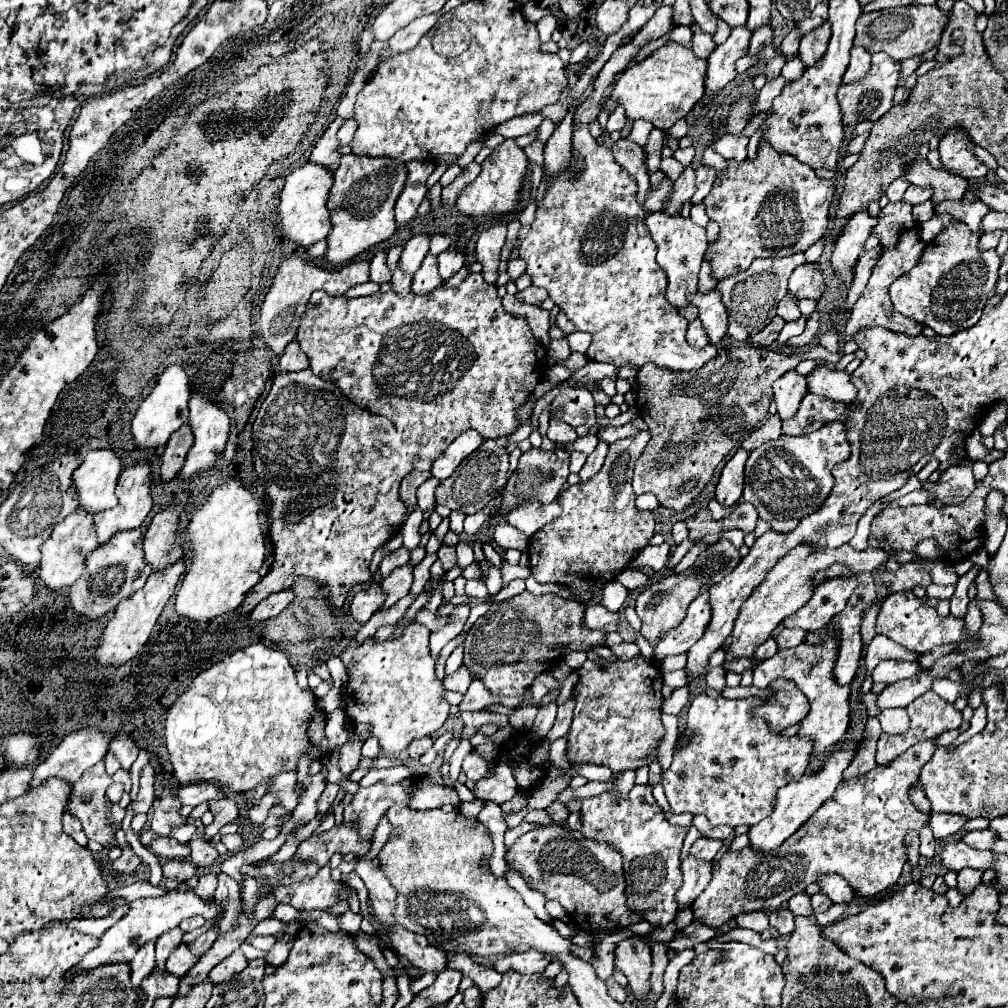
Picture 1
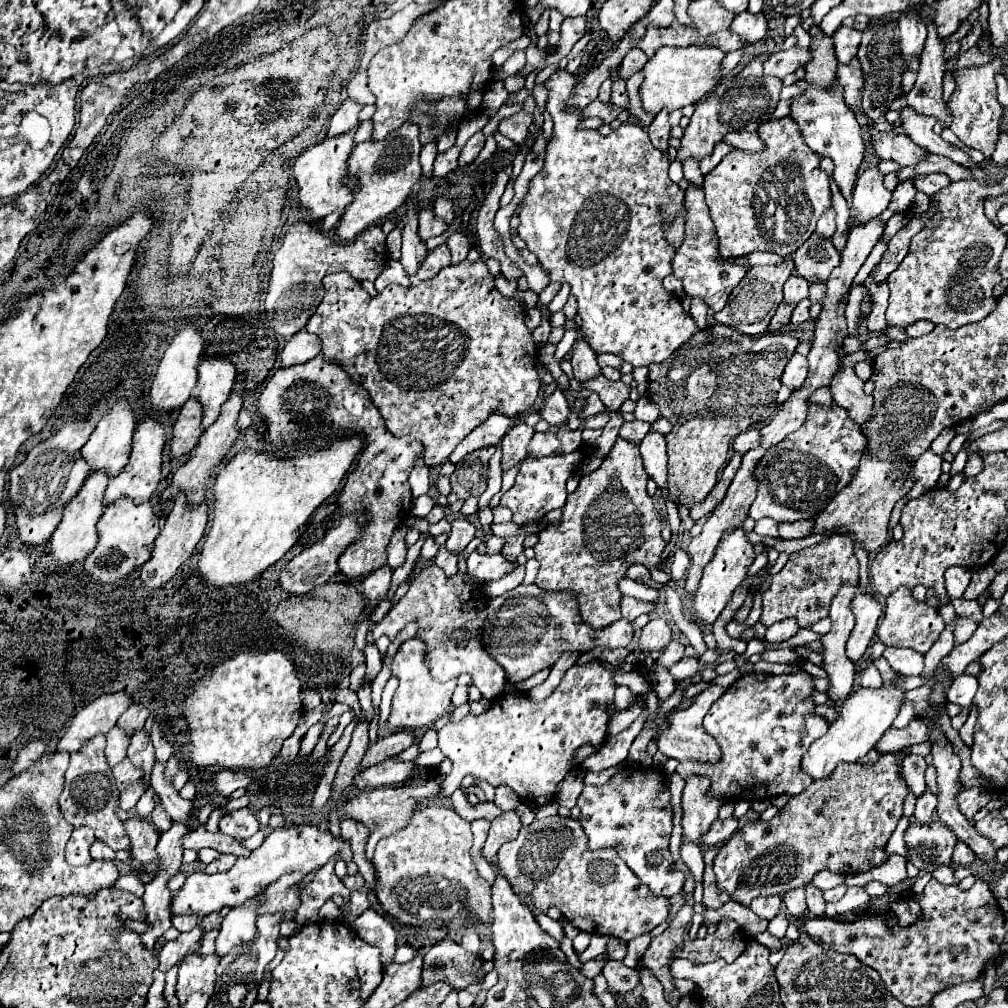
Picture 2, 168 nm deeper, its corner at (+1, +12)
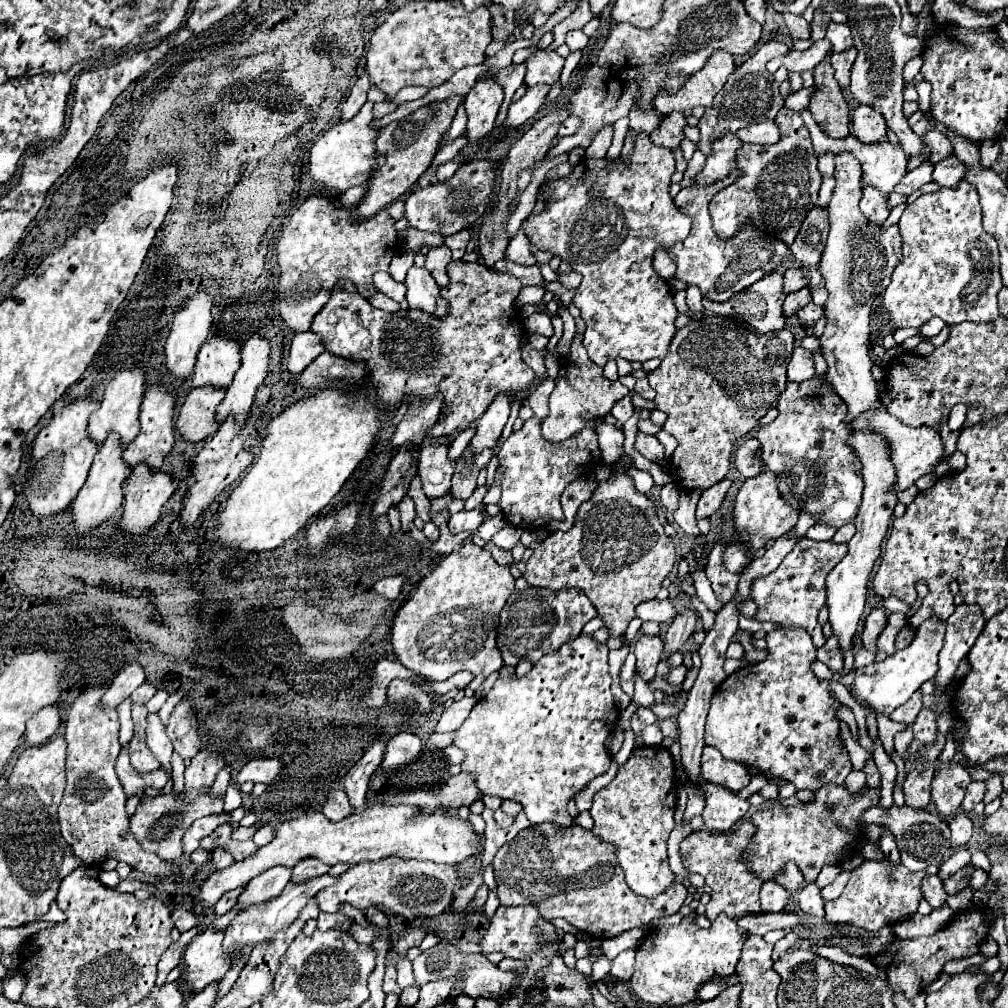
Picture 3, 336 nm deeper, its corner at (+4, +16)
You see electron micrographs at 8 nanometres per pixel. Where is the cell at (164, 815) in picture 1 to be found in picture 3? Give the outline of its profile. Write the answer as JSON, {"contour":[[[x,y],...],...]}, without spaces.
{"contour":[[[183,698],[171,712],[167,722],[167,736],[173,742],[173,750],[183,758],[193,758],[199,748],[199,722],[195,716],[195,706],[189,698]]]}

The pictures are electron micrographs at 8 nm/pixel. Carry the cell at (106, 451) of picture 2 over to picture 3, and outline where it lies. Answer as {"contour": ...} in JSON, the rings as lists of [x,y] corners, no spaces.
{"contour":[[[133,366],[129,370],[119,372],[107,384],[99,410],[93,412],[91,418],[89,418],[91,440],[101,444],[101,442],[105,442],[109,432],[117,432],[121,436],[123,448],[127,448],[127,444],[131,444],[139,434],[139,406],[141,406],[141,400],[143,400],[143,392],[145,392],[145,370],[141,366]]]}

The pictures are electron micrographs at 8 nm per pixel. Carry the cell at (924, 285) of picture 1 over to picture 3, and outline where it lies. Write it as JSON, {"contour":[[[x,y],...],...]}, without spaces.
{"contour":[[[963,180],[955,190],[941,188],[935,194],[923,194],[903,212],[899,232],[903,238],[903,256],[891,276],[891,284],[883,292],[883,306],[891,314],[897,328],[919,328],[933,316],[939,316],[947,326],[961,322],[985,324],[999,316],[997,294],[1003,288],[999,276],[999,250],[995,238],[983,230],[979,192],[973,188],[973,184]]]}

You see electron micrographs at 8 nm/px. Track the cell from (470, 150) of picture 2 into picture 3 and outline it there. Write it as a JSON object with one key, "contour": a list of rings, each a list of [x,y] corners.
{"contour":[[[481,74],[465,100],[465,110],[469,116],[467,122],[469,140],[479,140],[491,132],[501,102],[503,88],[493,80],[491,74]]]}

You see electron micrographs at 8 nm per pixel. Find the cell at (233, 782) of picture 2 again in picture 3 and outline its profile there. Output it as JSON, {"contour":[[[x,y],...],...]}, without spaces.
{"contour":[[[259,758],[259,760],[251,760],[237,774],[237,784],[243,784],[247,780],[269,784],[269,782],[273,782],[281,774],[281,770],[283,770],[283,762],[279,758]]]}

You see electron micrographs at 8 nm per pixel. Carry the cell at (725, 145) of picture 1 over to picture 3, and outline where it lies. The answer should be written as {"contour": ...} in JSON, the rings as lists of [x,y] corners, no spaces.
{"contour":[[[763,120],[763,122],[749,124],[749,126],[741,128],[737,132],[737,136],[743,142],[751,142],[751,144],[775,144],[775,142],[779,142],[781,132],[773,120]]]}

